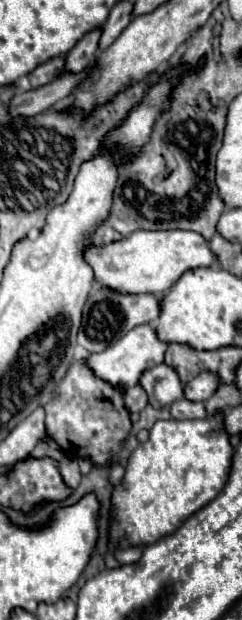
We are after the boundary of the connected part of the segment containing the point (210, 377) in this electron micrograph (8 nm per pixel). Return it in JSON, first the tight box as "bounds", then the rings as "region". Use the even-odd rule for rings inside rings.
{"bounds":[184,371,220,401],"region":[[[202,371],[190,383],[186,383],[184,395],[186,399],[192,399],[192,401],[206,401],[214,395],[218,385],[220,385],[220,377],[216,373]]]}

